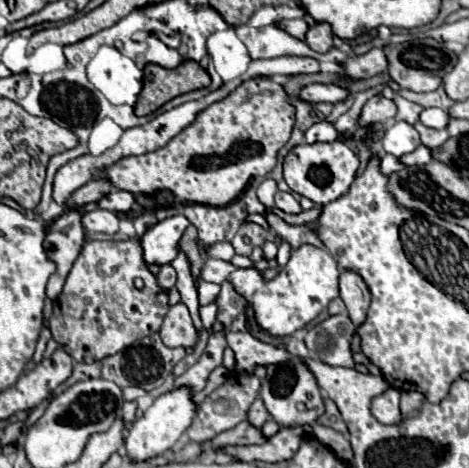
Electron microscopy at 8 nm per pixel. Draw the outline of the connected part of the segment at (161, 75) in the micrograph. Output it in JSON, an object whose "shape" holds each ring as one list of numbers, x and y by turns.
{"shape":[[186,60,176,70,166,70,156,64,148,64,144,68,144,88,138,96,134,112,136,116,148,116,168,100,208,86,208,72,200,68,200,64,194,60]]}

